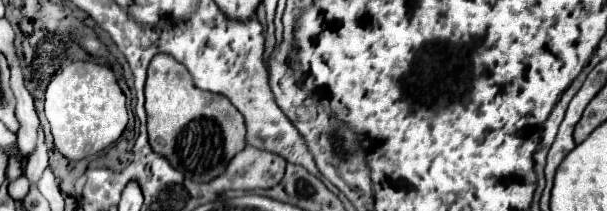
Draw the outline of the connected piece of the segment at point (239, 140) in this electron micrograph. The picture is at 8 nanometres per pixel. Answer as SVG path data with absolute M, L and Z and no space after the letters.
M156 54L148 66L146 114L154 152L166 156L176 170L194 182L210 182L220 176L234 154L246 146L244 116L236 106L222 94L196 88L190 72L170 54Z

